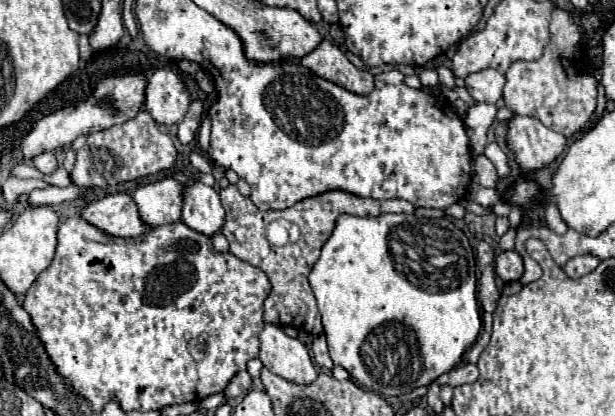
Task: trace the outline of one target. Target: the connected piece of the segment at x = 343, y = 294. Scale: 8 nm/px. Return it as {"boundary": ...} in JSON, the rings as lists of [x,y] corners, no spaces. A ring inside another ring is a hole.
{"boundary":[[[341,214],[337,218],[337,226],[331,234],[331,238],[325,242],[319,260],[315,262],[311,274],[309,274],[309,284],[313,288],[313,294],[317,298],[317,308],[323,316],[323,328],[329,344],[329,354],[333,364],[343,366],[353,380],[357,380],[361,386],[367,390],[375,390],[381,396],[399,396],[405,392],[411,392],[419,386],[429,386],[437,376],[453,370],[463,362],[463,354],[473,346],[477,340],[477,334],[481,330],[481,312],[477,306],[475,298],[475,256],[473,250],[467,242],[467,236],[455,228],[447,218],[417,218],[411,224],[411,214],[381,214],[377,218],[359,218],[351,214]]]}

